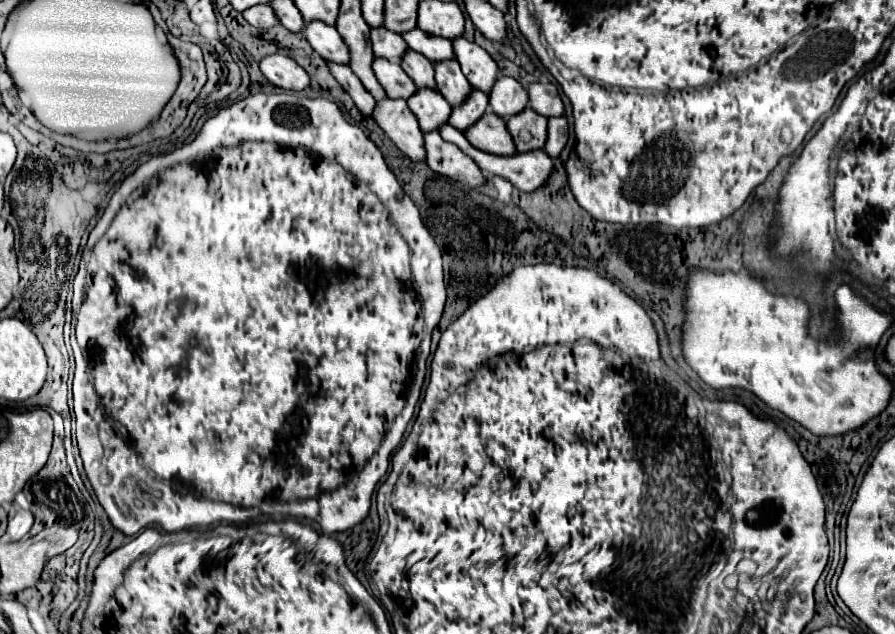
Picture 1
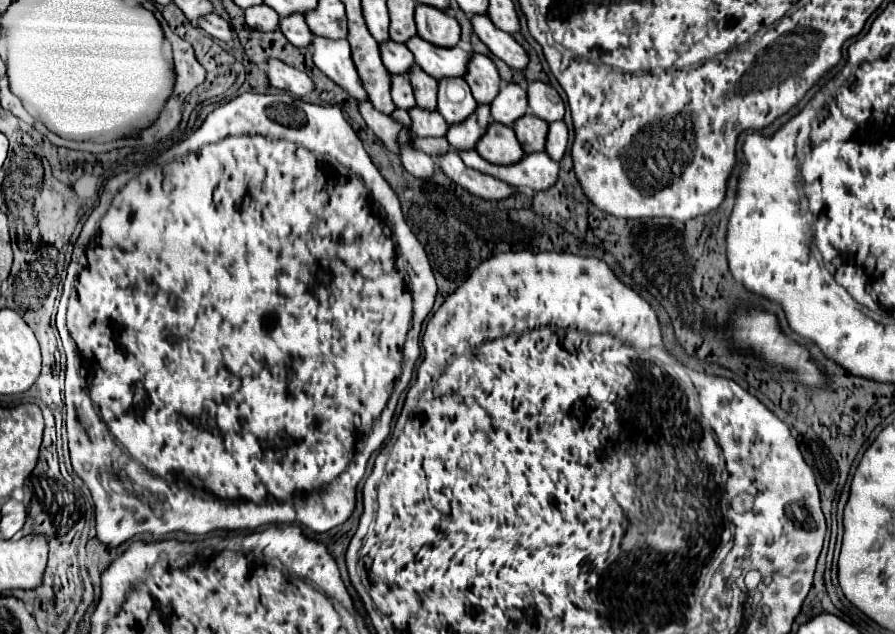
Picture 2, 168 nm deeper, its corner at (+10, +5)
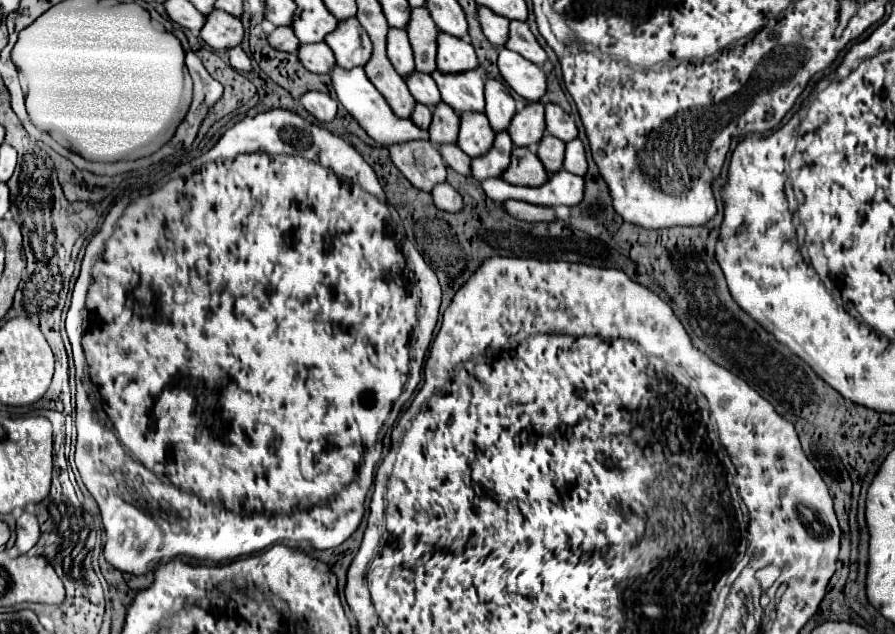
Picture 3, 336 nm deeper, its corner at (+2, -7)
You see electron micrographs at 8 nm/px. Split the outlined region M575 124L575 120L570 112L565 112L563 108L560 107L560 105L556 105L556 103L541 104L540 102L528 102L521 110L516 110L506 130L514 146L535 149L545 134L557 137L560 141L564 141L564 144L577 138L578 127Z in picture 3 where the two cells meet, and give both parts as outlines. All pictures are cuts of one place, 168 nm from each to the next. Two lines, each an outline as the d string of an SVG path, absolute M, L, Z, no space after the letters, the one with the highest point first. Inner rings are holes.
M528 102L521 110L516 110L506 130L514 146L535 149L546 134L544 104Z
M556 103L544 104L546 134L557 137L564 144L578 137L577 125L570 112L565 112Z

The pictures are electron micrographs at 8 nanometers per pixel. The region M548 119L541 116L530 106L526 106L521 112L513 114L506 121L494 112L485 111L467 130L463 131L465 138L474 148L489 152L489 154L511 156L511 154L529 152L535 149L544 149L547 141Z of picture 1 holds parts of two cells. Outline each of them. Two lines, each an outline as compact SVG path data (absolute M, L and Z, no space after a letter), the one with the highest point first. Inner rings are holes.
M527 105L521 112L510 116L506 125L516 153L544 149L548 119L532 110L530 106Z
M485 111L467 130L465 138L474 148L489 154L511 156L516 154L515 145L507 130L506 120L494 112Z

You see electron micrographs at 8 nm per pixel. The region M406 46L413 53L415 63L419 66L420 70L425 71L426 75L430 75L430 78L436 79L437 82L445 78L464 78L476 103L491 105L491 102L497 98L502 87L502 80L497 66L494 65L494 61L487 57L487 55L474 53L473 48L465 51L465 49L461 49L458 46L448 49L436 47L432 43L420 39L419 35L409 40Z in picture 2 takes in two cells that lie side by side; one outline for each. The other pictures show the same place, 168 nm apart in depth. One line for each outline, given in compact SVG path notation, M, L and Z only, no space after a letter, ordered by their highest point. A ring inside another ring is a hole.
M419 35L406 43L409 51L415 57L415 63L426 75L440 82L445 78L465 78L468 74L468 64L472 62L474 49L461 49L455 46L443 48L420 39Z
M473 54L472 62L468 64L468 74L464 79L476 103L482 105L491 105L502 87L497 66L485 54Z

